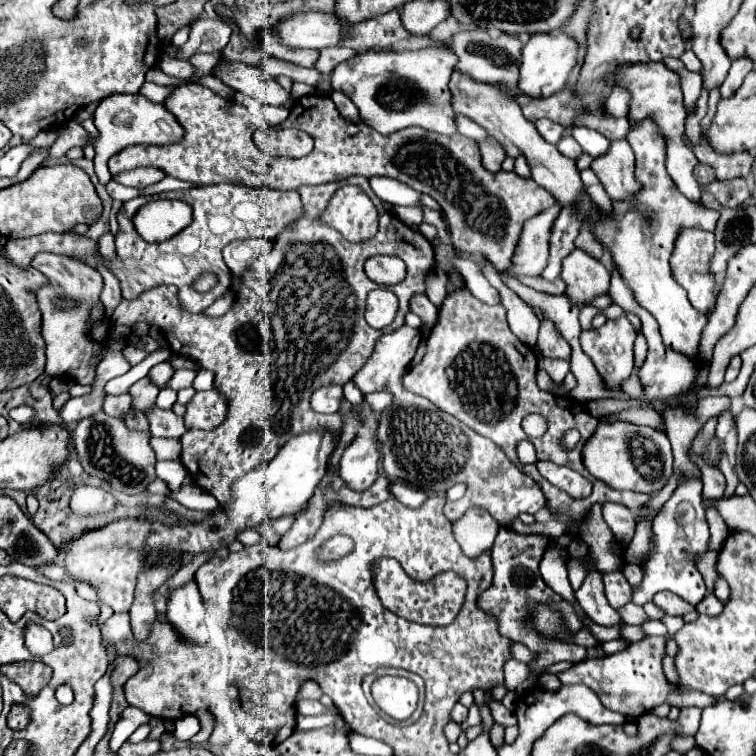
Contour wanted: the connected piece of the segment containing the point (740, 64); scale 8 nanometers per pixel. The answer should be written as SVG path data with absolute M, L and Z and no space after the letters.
M740 57L740 61L732 61L732 67L730 67L730 71L728 71L728 77L726 77L724 85L720 87L722 99L726 99L726 97L730 97L732 93L736 93L736 89L742 85L742 81L744 81L744 77L748 75L750 69L752 69L752 63L750 63L748 59L744 59L744 57Z

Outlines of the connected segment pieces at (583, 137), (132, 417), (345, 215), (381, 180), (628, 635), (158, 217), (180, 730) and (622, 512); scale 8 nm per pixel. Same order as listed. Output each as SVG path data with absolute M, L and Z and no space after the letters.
M576 127L576 131L570 131L572 137L578 141L578 145L582 147L582 151L586 151L588 155L592 155L594 159L600 157L602 153L606 153L610 149L610 141L600 135L598 131L590 129L590 127Z
M131 409L125 423L130 430L149 432L149 422L142 411Z
M344 185L336 191L324 213L324 221L328 221L328 225L338 229L352 243L372 239L378 229L374 203L354 185Z
M372 177L370 187L378 199L390 205L418 205L420 193L408 189L408 185L400 181L392 181L390 177Z
M624 625L624 629L622 629L622 637L624 637L624 639L630 639L630 641L642 641L642 639L646 639L646 633L644 633L642 627Z
M150 201L136 217L134 225L146 241L166 241L192 223L192 209L184 201Z
M182 717L180 721L174 721L174 735L180 741L188 741L200 731L200 723L196 717Z
M604 503L602 505L602 515L604 515L604 521L608 523L608 527L612 529L612 533L616 537L620 537L622 541L628 541L632 539L632 525L634 525L634 513L620 505L620 503Z

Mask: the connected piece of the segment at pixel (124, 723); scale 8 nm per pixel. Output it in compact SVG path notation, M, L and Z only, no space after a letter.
M128 707L124 713L122 713L122 717L120 717L120 721L116 723L116 727L114 727L114 731L112 731L112 739L110 739L110 749L116 753L118 749L120 749L120 745L140 727L140 725L144 725L144 723L148 723L148 715L144 715L144 713L140 713L140 709L136 709L136 707Z

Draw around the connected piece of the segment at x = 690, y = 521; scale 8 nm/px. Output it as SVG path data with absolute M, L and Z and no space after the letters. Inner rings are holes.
M682 477L678 481L678 487L674 489L672 497L664 503L664 509L652 525L653 533L656 533L656 553L652 555L652 561L644 567L644 581L640 589L634 589L632 601L636 605L653 600L653 595L666 589L684 601L696 605L706 595L706 585L700 575L700 571L694 565L696 553L708 551L708 523L704 517L704 505L702 505L702 481L696 477ZM664 583L664 585L662 585Z

